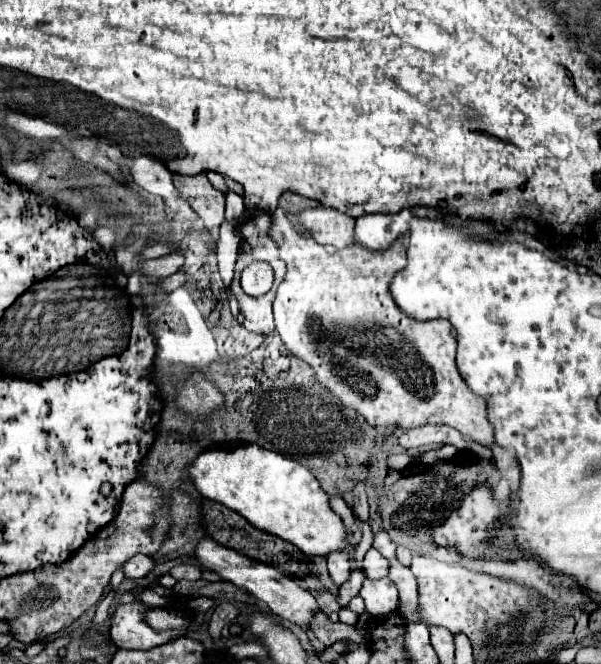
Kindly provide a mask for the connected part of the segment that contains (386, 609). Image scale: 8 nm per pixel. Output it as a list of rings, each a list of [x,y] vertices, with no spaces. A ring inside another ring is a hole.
[[[371,581],[371,583],[363,583],[359,595],[363,597],[367,611],[373,617],[383,617],[383,615],[395,611],[395,605],[399,603],[397,587],[395,587],[393,581]]]

